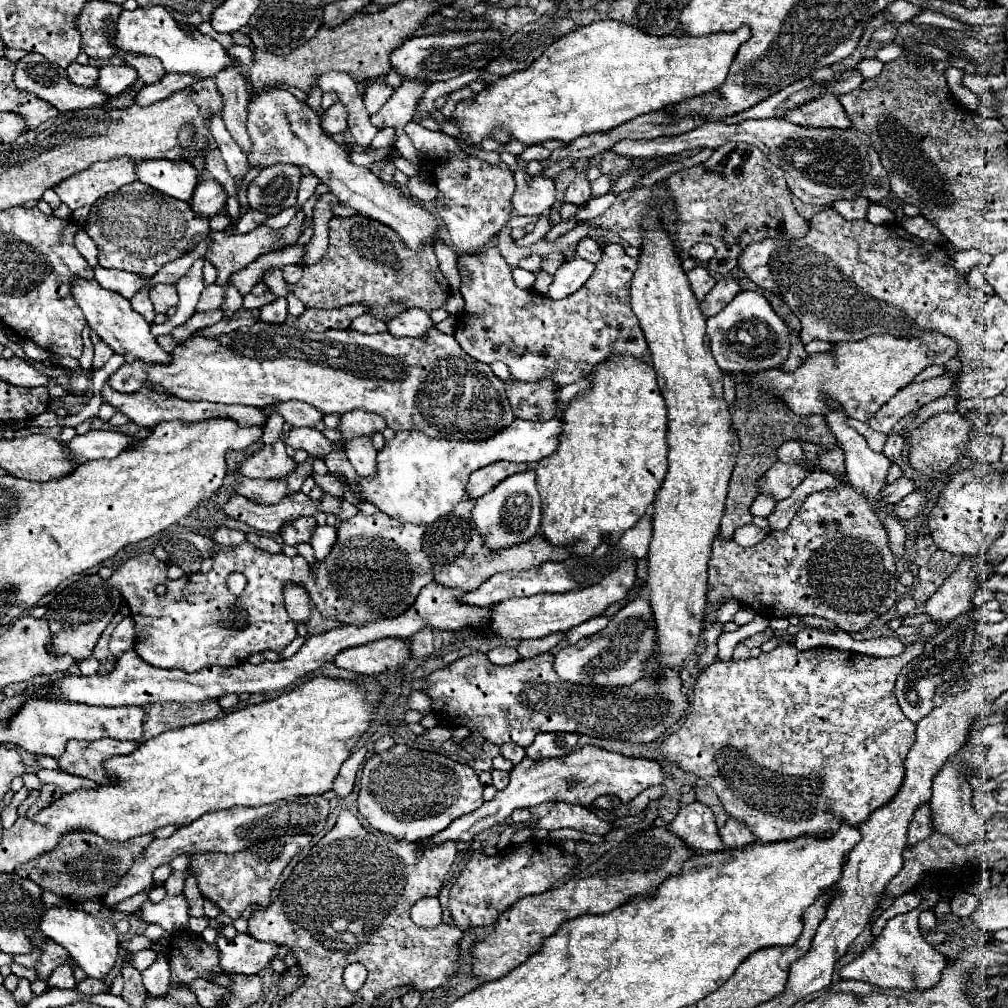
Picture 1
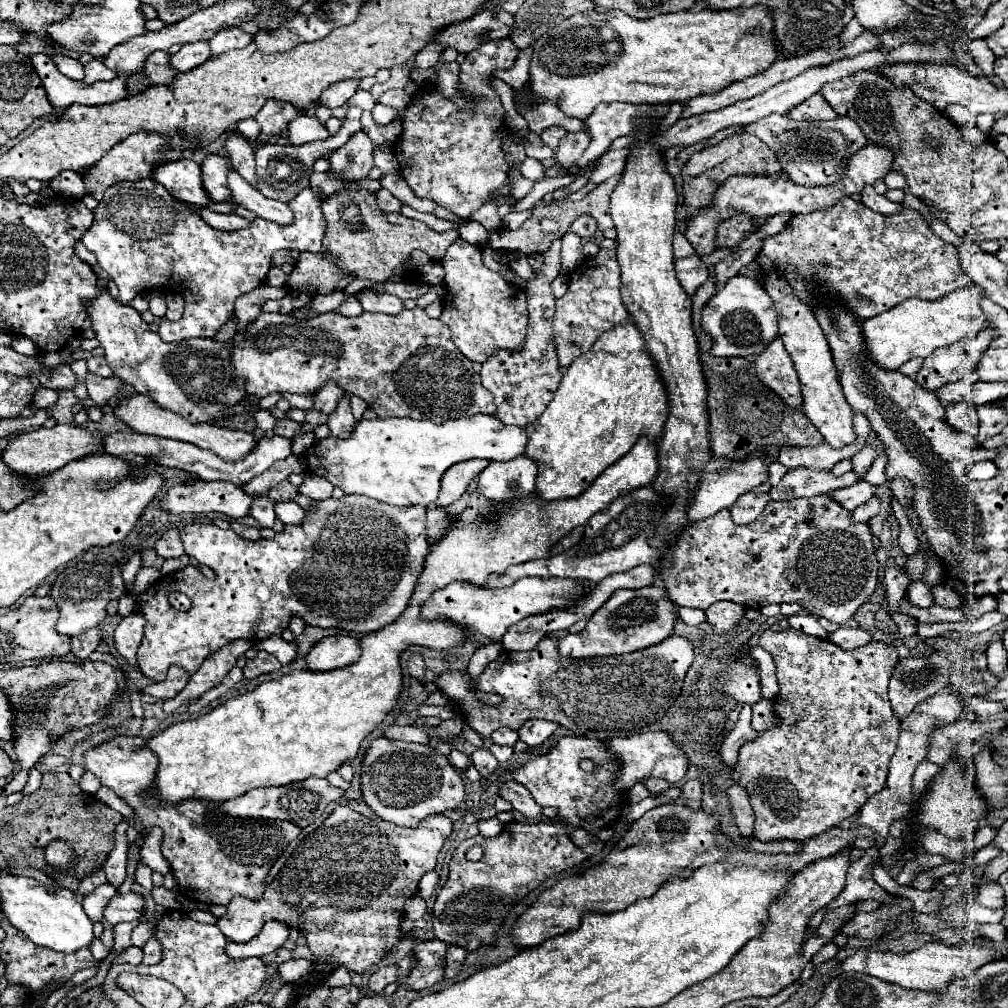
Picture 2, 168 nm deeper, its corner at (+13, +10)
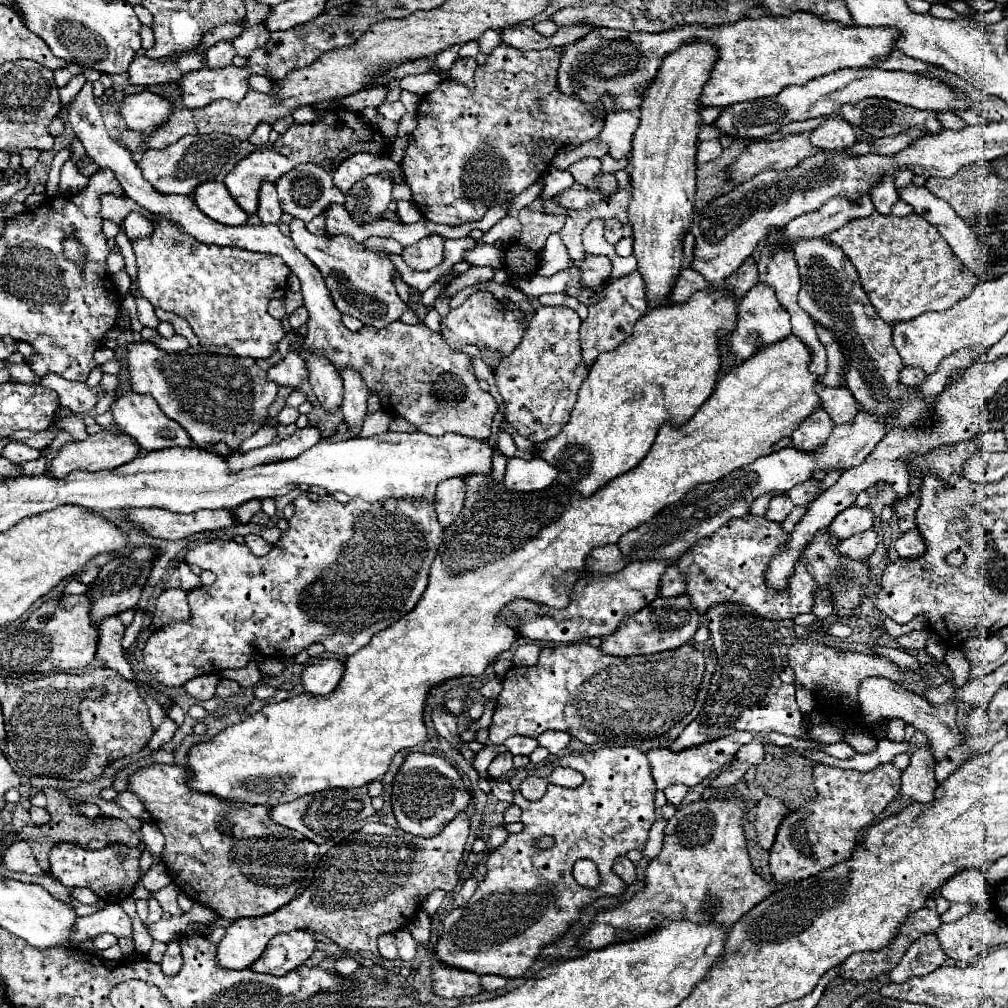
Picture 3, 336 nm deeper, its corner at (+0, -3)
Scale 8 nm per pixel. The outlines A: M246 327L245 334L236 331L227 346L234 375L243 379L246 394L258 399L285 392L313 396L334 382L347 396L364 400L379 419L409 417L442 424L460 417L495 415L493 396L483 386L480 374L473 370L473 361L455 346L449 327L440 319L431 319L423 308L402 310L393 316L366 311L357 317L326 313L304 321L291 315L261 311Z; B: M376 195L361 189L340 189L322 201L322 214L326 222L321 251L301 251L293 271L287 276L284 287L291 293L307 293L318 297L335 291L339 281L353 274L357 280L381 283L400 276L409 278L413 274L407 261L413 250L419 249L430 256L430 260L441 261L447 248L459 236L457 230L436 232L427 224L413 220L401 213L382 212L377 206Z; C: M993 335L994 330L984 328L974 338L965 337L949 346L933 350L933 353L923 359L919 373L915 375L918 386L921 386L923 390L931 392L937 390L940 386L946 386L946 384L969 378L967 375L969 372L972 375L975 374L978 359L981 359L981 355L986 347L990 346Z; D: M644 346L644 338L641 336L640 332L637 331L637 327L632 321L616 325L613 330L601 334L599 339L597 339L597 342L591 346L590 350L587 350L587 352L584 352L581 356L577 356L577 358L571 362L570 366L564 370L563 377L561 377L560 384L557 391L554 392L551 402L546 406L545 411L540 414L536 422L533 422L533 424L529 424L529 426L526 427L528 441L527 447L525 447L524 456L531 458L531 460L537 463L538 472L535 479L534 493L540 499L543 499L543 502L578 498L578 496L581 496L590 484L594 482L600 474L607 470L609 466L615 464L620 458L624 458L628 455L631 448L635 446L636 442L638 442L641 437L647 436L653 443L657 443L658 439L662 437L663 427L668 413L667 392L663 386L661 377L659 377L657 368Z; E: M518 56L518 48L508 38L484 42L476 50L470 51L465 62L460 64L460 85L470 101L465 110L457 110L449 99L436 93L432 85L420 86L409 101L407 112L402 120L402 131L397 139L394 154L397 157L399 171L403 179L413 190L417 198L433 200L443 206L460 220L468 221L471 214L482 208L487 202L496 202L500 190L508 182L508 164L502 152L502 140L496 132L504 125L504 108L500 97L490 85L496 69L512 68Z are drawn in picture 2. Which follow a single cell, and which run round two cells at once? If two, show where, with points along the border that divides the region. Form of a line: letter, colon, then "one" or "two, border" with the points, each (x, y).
A: one
B: one
C: one
D: one
E: one

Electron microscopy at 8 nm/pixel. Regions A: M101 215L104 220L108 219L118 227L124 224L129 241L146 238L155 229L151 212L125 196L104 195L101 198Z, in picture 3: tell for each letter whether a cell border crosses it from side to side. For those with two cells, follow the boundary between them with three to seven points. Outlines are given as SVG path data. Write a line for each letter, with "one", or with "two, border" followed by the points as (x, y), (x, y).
A: two, border (152, 221), (142, 216), (136, 210), (133, 210), (124, 219), (123, 223)

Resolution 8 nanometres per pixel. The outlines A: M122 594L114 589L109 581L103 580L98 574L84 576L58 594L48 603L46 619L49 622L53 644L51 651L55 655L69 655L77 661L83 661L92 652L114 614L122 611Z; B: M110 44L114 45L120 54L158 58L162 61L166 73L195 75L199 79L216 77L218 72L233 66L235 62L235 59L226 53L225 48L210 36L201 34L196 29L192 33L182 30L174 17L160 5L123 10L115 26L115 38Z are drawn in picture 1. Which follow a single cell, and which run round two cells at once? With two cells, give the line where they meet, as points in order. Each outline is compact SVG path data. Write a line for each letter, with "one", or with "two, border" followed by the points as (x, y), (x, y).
A: one
B: one

